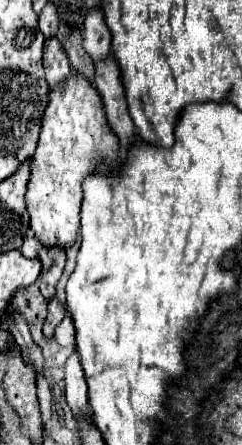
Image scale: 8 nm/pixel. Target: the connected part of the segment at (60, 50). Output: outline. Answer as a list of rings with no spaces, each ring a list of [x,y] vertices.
[[[58,37],[46,39],[44,43],[44,69],[46,69],[46,81],[52,89],[62,85],[62,81],[72,75],[72,67],[68,63],[64,45],[58,41]]]

